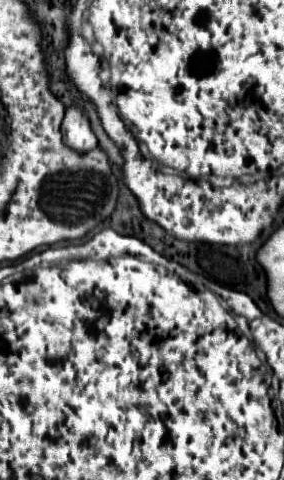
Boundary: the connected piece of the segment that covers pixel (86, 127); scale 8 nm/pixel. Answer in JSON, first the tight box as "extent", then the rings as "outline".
{"extent":[61,106,97,152],"outline":[[[69,106],[67,108],[61,130],[63,130],[65,144],[71,146],[73,150],[87,152],[87,150],[95,148],[95,144],[97,144],[97,138],[91,130],[91,122],[79,106]]]}

